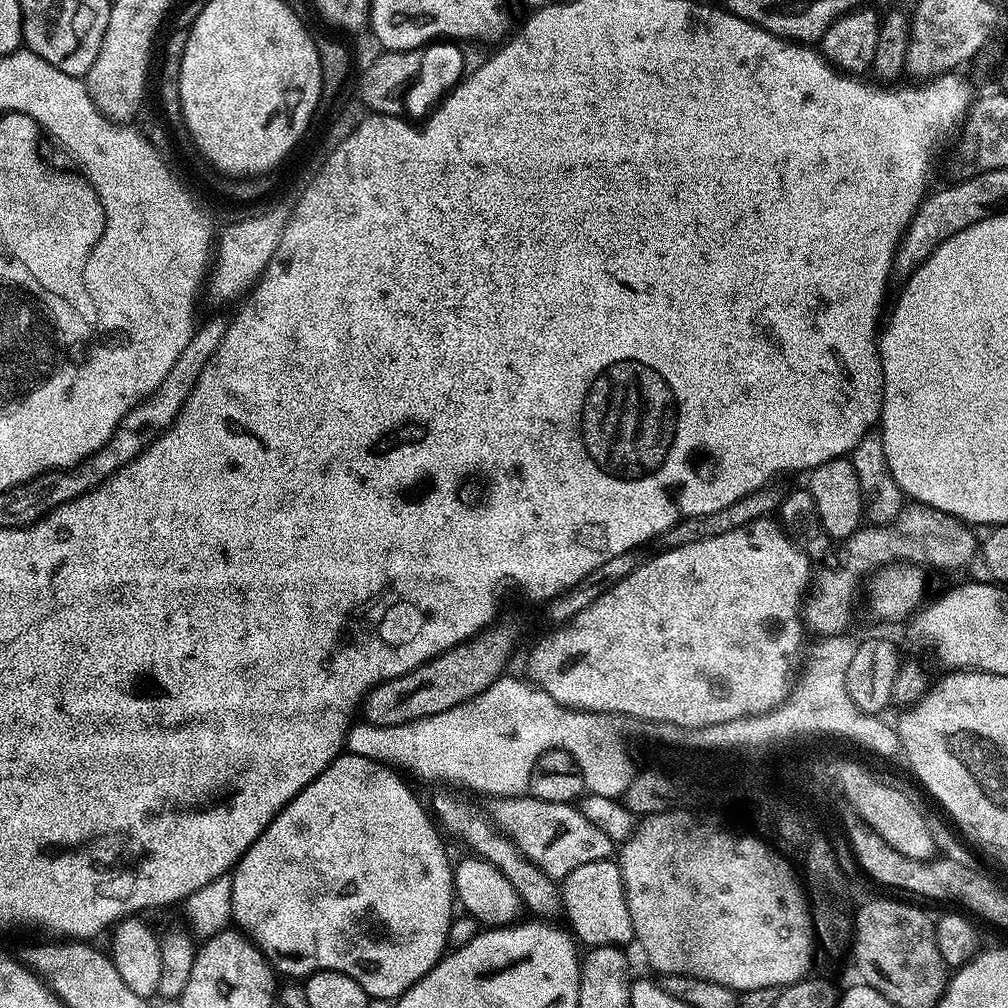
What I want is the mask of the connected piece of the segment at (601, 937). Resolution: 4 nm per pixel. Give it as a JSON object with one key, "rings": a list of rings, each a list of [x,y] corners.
{"rings":[[[615,859],[586,862],[586,866],[570,870],[570,874],[559,885],[559,890],[562,913],[568,918],[567,925],[581,945],[588,948],[614,948],[633,943],[630,906],[626,900],[620,866]]]}

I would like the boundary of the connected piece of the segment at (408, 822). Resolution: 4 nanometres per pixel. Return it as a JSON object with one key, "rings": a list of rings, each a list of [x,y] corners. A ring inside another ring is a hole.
{"rings":[[[341,754],[337,756],[335,762],[326,770],[322,770],[322,774],[318,774],[318,778],[314,778],[314,782],[310,782],[298,795],[288,803],[285,808],[275,816],[270,822],[270,826],[266,826],[266,830],[262,830],[262,834],[256,841],[249,846],[244,853],[240,855],[240,860],[236,867],[232,869],[230,875],[232,878],[232,918],[235,925],[242,929],[252,940],[264,951],[269,964],[277,973],[285,972],[288,976],[300,976],[299,978],[307,978],[314,972],[341,972],[350,978],[354,978],[354,982],[358,982],[358,986],[362,986],[362,990],[366,990],[366,994],[370,998],[386,998],[387,1000],[396,1000],[406,990],[414,987],[423,976],[428,973],[431,968],[437,964],[440,957],[445,955],[446,949],[449,947],[448,931],[454,919],[454,911],[452,912],[452,904],[454,908],[454,889],[452,886],[452,869],[453,861],[448,861],[448,852],[444,849],[445,837],[442,835],[441,829],[434,823],[433,817],[430,815],[429,809],[420,805],[420,800],[414,793],[408,789],[408,784],[404,780],[400,780],[401,773],[393,770],[387,763],[371,760],[365,756],[353,756],[351,754]]]}

